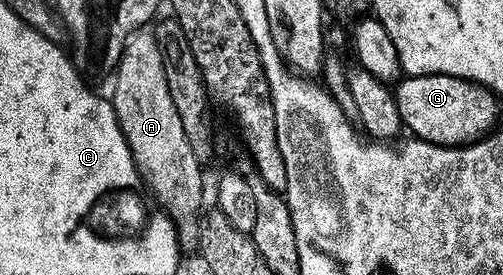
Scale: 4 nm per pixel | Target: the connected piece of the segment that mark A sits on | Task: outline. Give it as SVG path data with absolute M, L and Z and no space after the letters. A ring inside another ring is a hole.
M141 28L128 37L114 77L116 87L110 93L110 101L122 128L122 136L132 153L136 173L155 205L172 219L181 247L185 251L195 251L200 244L201 219L198 215L204 202L204 174L200 171L203 170L201 162L186 141L182 120L174 108L174 100L170 98L158 40L151 29Z

